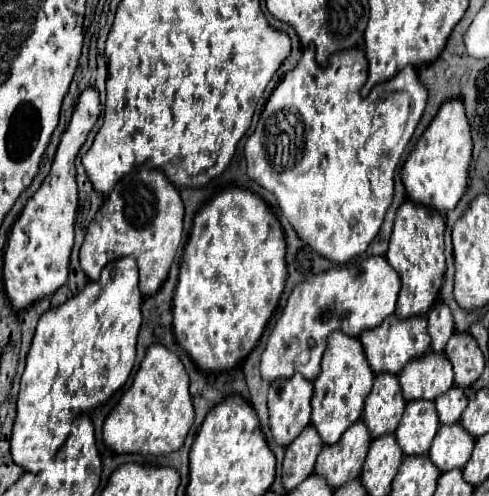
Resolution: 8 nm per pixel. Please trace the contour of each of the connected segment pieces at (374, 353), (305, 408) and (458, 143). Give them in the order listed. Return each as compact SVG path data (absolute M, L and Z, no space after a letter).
M390 315L388 319L384 319L384 323L380 327L376 327L376 331L364 331L364 335L360 335L360 343L364 347L366 359L370 363L370 369L374 371L374 375L380 375L380 373L398 375L406 363L410 363L412 359L418 359L420 355L424 355L430 349L426 317L422 315L422 317L398 319L396 315Z
M302 375L292 379L280 379L280 383L270 385L268 411L270 411L270 431L278 445L288 447L296 435L310 423L310 399L312 381Z
M452 99L452 103L444 103L440 107L436 119L428 125L428 129L418 139L410 157L402 167L402 183L412 201L432 207L446 215L456 207L460 197L468 187L468 167L472 161L472 139L468 119L464 115L464 105L460 99Z

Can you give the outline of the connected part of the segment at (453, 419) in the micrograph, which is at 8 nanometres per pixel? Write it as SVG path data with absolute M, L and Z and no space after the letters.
M452 387L452 391L446 391L444 395L440 395L440 399L436 399L440 423L442 425L458 423L466 405L468 405L468 399L464 395L464 389L460 389L460 387Z

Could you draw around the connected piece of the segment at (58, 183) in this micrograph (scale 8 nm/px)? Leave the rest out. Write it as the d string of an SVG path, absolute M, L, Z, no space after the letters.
M94 87L80 93L68 129L64 131L52 169L40 189L28 199L24 211L12 225L4 253L4 285L16 311L30 307L34 301L52 295L68 279L68 261L74 243L74 219L78 209L78 187L74 159L86 141L86 135L100 117L100 99Z

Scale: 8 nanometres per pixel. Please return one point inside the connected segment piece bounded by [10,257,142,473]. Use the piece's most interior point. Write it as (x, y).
(83, 351)

